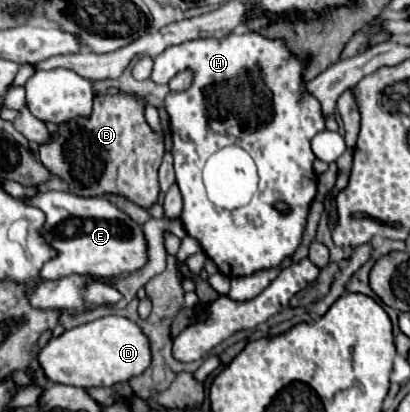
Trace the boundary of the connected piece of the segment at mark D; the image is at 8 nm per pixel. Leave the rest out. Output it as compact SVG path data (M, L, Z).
M115 315L69 329L61 337L53 337L39 351L39 361L45 375L55 383L75 387L111 387L115 383L129 381L131 377L145 373L151 359L151 343L141 327L127 317Z

